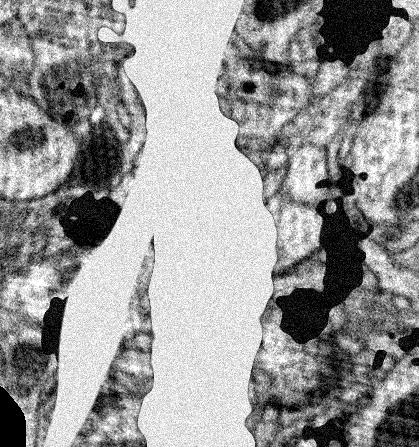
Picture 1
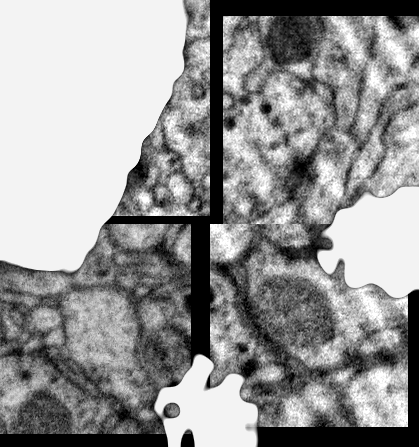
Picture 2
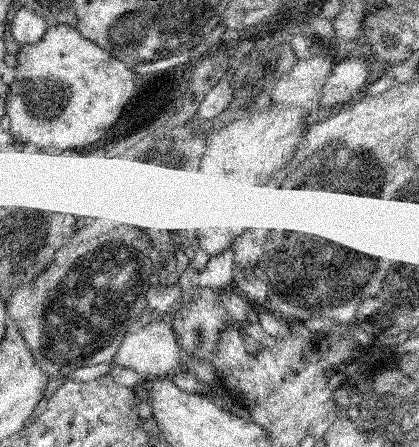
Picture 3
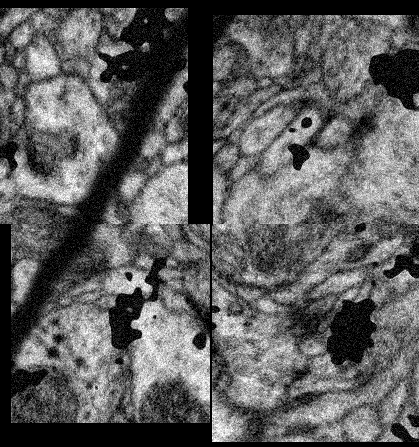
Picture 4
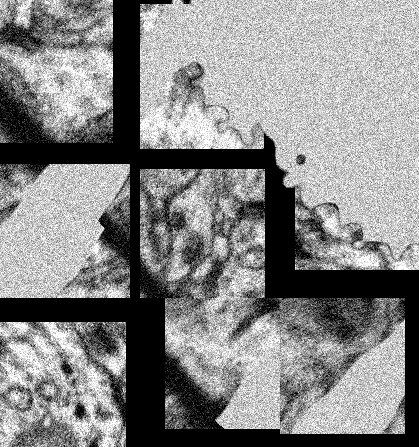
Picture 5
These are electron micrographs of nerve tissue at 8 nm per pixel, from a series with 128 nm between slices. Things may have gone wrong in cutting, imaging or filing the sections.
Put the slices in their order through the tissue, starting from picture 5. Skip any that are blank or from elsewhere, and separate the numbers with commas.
5, 2, 1, 4, 3

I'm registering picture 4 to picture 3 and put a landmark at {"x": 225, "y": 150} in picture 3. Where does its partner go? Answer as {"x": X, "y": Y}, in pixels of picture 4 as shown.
{"x": 172, "y": 184}

